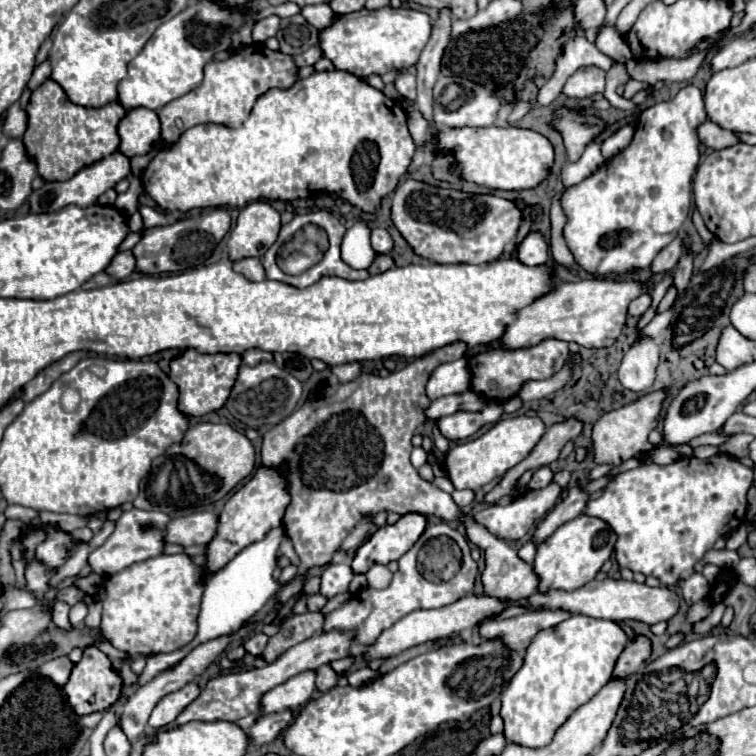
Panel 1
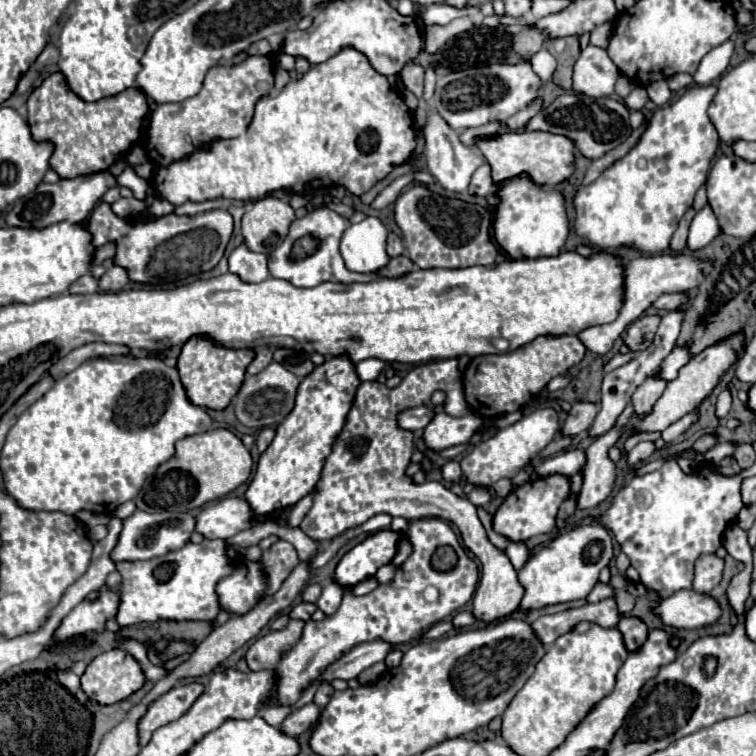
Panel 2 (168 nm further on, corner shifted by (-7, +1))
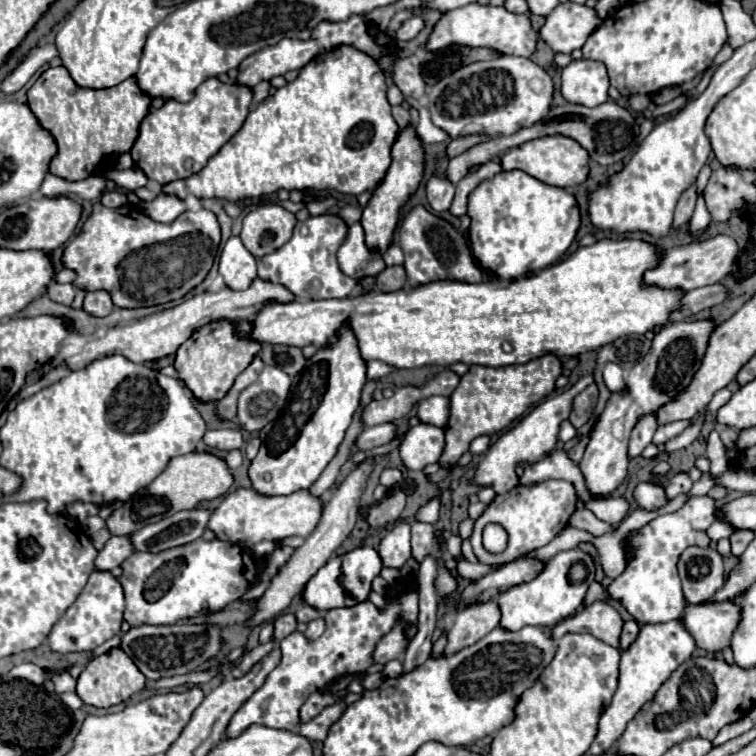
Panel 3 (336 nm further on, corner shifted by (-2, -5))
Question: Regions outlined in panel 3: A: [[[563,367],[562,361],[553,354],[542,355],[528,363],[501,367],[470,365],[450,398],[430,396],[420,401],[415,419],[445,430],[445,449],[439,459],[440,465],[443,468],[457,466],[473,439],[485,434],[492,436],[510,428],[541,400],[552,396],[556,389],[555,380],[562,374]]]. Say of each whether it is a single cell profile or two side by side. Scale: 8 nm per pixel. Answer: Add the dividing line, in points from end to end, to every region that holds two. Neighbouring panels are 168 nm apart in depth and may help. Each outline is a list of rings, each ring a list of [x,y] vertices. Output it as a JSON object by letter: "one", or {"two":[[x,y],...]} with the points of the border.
{"A":{"two":[[450,398],[449,413],[445,428]]}}

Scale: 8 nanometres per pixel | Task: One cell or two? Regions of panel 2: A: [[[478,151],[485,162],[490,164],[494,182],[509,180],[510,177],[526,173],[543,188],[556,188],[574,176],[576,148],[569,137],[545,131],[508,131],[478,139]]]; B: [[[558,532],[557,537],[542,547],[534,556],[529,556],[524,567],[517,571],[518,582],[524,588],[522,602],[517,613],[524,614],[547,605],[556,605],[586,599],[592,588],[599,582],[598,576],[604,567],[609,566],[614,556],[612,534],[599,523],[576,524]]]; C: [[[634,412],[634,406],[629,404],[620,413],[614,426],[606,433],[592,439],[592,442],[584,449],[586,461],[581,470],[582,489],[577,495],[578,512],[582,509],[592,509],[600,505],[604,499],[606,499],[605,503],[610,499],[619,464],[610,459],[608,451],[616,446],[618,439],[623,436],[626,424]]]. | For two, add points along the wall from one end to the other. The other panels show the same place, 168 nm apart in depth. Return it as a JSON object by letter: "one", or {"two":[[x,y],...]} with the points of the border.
{"A":"one","B":"one","C":"one"}

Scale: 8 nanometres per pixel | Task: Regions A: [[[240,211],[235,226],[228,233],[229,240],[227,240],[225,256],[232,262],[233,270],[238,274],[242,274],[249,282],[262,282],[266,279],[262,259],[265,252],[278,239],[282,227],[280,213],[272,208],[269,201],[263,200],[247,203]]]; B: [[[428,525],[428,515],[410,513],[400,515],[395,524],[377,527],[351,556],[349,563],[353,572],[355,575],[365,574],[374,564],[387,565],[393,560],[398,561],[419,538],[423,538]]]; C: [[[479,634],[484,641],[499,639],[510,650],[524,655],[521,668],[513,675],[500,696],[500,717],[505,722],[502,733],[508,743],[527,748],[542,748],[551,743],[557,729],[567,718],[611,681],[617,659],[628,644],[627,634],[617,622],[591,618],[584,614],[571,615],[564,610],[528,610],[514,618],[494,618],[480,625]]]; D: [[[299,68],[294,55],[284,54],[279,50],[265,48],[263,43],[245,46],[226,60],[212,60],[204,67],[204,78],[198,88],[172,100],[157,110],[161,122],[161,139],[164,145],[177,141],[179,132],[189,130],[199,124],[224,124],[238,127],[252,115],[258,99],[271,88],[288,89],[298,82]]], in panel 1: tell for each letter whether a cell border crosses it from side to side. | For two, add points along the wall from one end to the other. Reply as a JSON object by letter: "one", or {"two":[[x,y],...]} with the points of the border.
{"A":{"two":[[261,259],[249,256],[242,257],[232,263]]},"B":"one","C":{"two":[[571,615],[551,627],[541,629],[530,640],[524,649],[524,654]]},"D":"one"}

